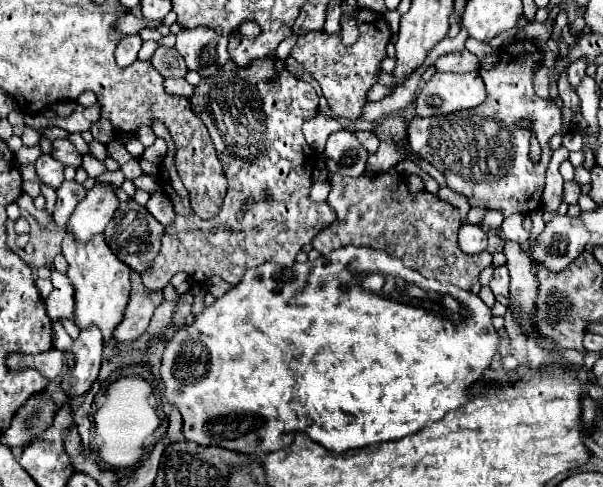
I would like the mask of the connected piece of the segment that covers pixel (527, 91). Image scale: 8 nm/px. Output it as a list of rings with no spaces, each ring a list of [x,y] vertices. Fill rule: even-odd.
[[[524,42],[508,44],[498,50],[498,58],[500,60],[492,70],[480,70],[480,76],[488,92],[488,98],[484,100],[484,104],[464,112],[454,112],[454,114],[428,116],[428,118],[414,116],[408,124],[408,144],[414,150],[414,154],[418,154],[420,158],[428,160],[434,168],[438,168],[446,178],[446,186],[466,196],[472,208],[486,208],[486,210],[494,208],[494,210],[502,210],[504,216],[510,216],[514,212],[528,214],[540,208],[542,190],[544,190],[544,174],[552,156],[548,142],[554,134],[562,130],[562,112],[554,104],[554,100],[542,100],[534,94],[534,88],[532,88],[534,66],[542,62],[540,52],[536,48],[530,46],[528,50]],[[520,118],[532,120],[532,132],[516,126],[516,120]],[[530,136],[536,136],[540,142],[540,148],[542,148],[540,162],[530,160]]]

